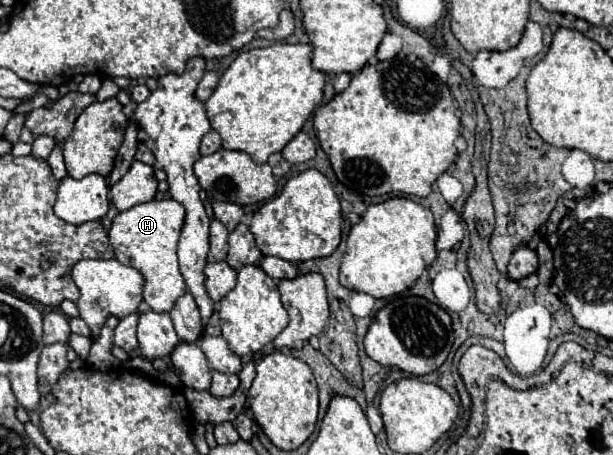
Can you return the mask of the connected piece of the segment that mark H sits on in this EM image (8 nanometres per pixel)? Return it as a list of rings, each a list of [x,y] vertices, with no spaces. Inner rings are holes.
[[[153,199],[119,213],[109,229],[109,241],[115,249],[115,257],[143,275],[143,299],[157,313],[169,313],[173,303],[187,291],[185,279],[177,265],[177,239],[183,219],[185,209],[181,203],[175,199]]]

